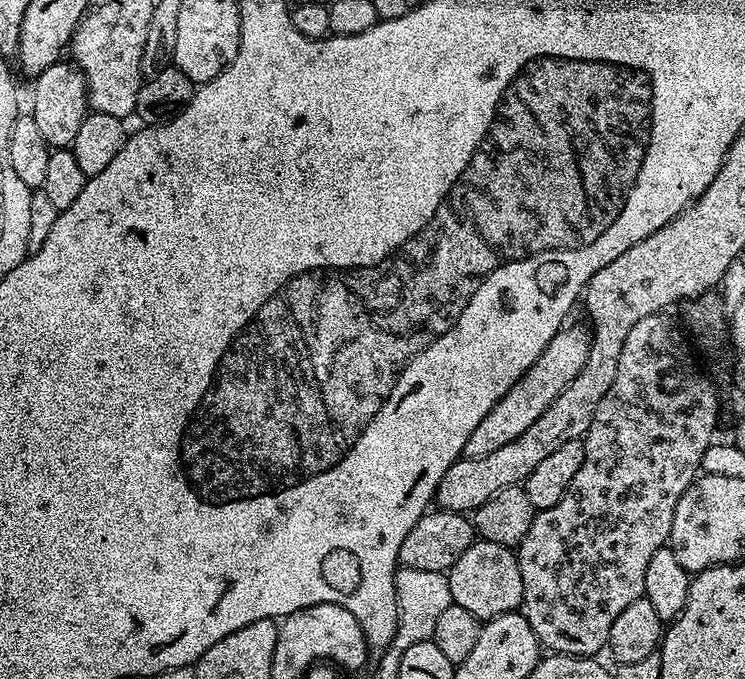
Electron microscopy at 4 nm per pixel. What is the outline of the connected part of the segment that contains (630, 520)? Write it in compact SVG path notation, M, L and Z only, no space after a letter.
M655 312L650 314L650 318L638 318L638 322L630 329L630 334L626 334L626 342L622 342L622 354L618 354L618 374L614 374L614 383L610 385L610 390L606 390L606 398L602 398L602 402L598 402L598 410L594 410L594 418L588 427L588 433L582 437L584 442L584 461L582 466L578 469L578 474L574 474L574 479L570 481L570 486L566 486L566 494L562 494L562 498L558 498L558 502L554 502L554 506L549 508L541 508L536 513L534 522L530 526L530 530L526 530L526 538L522 538L522 542L518 545L516 552L516 561L522 570L522 598L524 603L522 605L522 614L530 622L530 626L534 630L537 640L549 653L563 654L565 656L582 656L585 658L595 657L596 652L604 652L608 643L608 635L610 634L610 626L614 626L614 621L618 619L618 614L622 614L622 610L626 610L626 606L630 606L630 602L641 599L644 595L644 587L646 586L646 566L650 566L650 558L654 558L654 550L665 547L668 544L668 535L674 526L674 510L678 506L678 498L682 498L682 494L686 494L686 490L696 479L698 473L701 471L700 463L706 454L706 450L714 442L712 436L716 432L716 419L720 416L721 397L717 393L717 387L713 381L706 375L705 369L696 365L697 357L694 355L693 349L690 347L689 341L686 339L685 333L682 331L681 325L675 320L672 321L668 314L664 312Z

